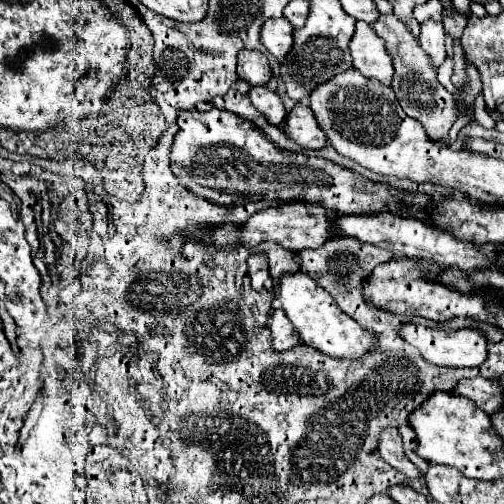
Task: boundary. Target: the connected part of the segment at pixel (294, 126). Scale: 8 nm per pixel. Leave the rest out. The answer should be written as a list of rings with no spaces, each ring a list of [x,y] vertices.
[[[297,102],[295,108],[287,114],[285,134],[291,136],[299,146],[309,150],[321,150],[327,144],[327,136],[325,132],[321,132],[311,108],[301,102]]]

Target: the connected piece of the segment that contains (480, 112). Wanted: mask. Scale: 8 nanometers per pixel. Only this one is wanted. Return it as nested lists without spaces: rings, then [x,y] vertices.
[[[479,93],[477,100],[475,100],[475,120],[477,124],[481,124],[483,128],[495,128],[495,120],[489,116],[489,112],[485,110],[485,102],[483,102],[483,95]]]

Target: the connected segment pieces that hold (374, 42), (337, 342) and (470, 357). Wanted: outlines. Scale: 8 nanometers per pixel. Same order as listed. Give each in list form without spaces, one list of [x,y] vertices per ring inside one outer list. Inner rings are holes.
[[[357,22],[349,48],[353,56],[353,66],[363,76],[377,78],[381,84],[391,86],[391,78],[393,78],[391,56],[385,48],[385,42],[373,32],[369,24]]]
[[[293,272],[281,276],[277,284],[277,298],[287,314],[287,318],[293,322],[295,330],[301,336],[301,342],[307,346],[317,348],[319,352],[335,358],[359,358],[367,350],[373,350],[377,338],[363,330],[353,318],[341,312],[341,308],[335,304],[335,300],[321,290],[321,286],[311,280],[305,272]]]
[[[403,324],[401,326],[401,338],[415,346],[421,356],[435,366],[449,366],[449,368],[471,368],[479,366],[487,358],[487,342],[485,336],[479,330],[437,330],[437,328],[425,328],[425,326],[415,326],[415,324]]]

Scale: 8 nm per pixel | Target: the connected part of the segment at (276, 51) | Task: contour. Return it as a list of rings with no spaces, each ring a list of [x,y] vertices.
[[[273,18],[273,20],[267,20],[263,24],[263,30],[261,30],[261,40],[263,44],[267,46],[267,50],[283,60],[289,50],[293,48],[293,26],[289,24],[289,20],[285,18]]]

